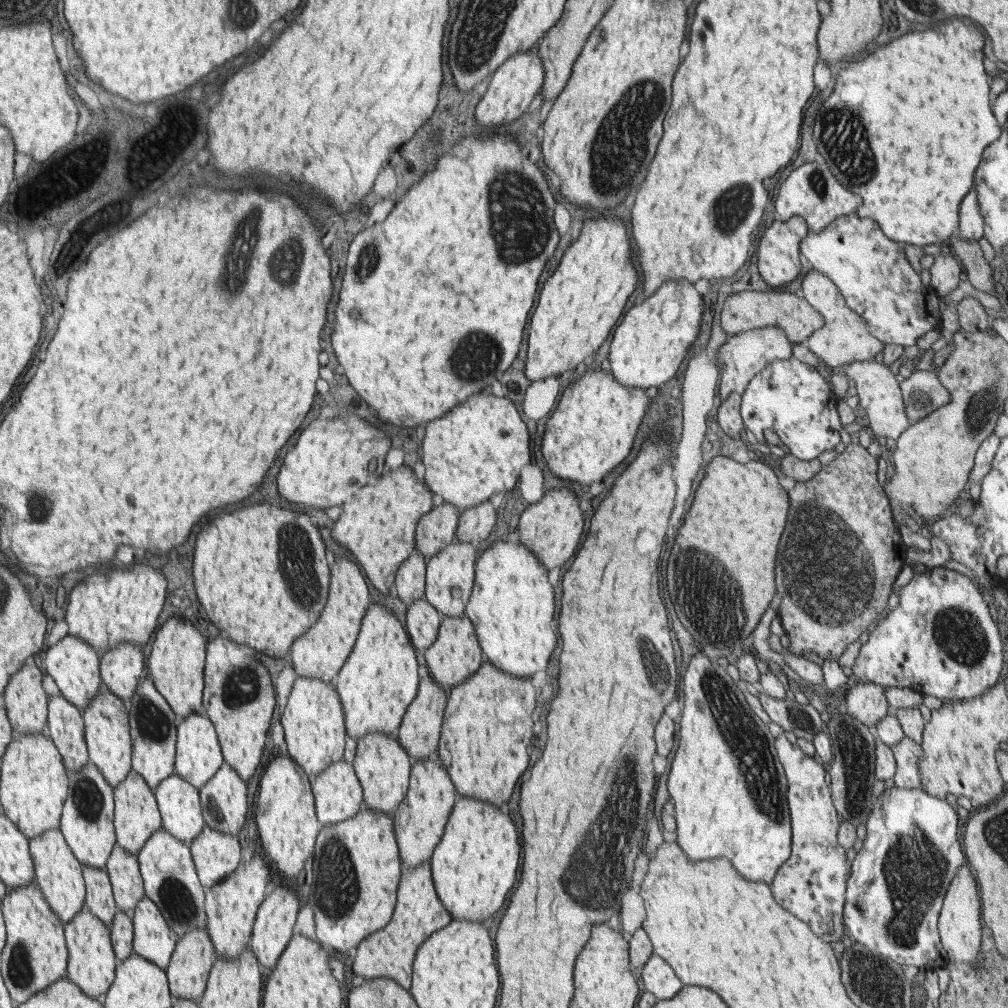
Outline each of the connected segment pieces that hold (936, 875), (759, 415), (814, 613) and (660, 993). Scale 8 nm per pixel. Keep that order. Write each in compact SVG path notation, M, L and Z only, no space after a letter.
M898 786L885 788L880 797L874 799L872 810L865 822L867 833L862 850L856 852L856 857L851 864L850 878L846 882L846 895L844 911L842 911L843 924L847 934L853 941L858 941L861 945L867 946L874 954L888 958L894 964L908 966L917 966L926 970L934 970L945 966L948 961L947 952L941 943L938 930L938 915L942 911L942 905L945 899L946 890L950 887L952 879L956 877L956 871L962 863L966 862L963 846L958 840L958 829L960 822L955 806L951 805L947 799L936 798L929 795L925 790L920 788L900 788Z
M792 356L787 359L775 360L768 363L756 377L748 384L741 395L741 417L758 439L758 442L770 447L771 455L780 457L794 455L800 460L812 460L827 450L834 450L840 445L841 432L844 426L840 423L836 404L840 398L830 390L830 383L826 382L817 368L808 366L805 362Z
M850 443L846 446L842 454L838 454L836 459L830 463L823 465L821 471L811 478L801 479L796 482L794 488L789 490L790 510L788 512L788 522L786 522L786 530L782 534L780 540L780 548L778 548L778 558L776 558L776 588L782 594L782 602L779 608L778 616L781 618L782 626L785 634L790 637L791 643L788 647L790 654L795 657L802 657L805 651L815 652L818 656L828 659L840 659L844 651L848 648L848 644L858 640L858 636L867 630L868 625L876 621L878 615L887 608L888 598L892 592L892 584L896 580L900 570L906 563L905 552L906 545L900 537L899 527L895 525L893 513L889 498L885 494L885 490L878 482L878 460L872 457L868 452L866 444Z
M652 953L643 967L644 991L652 993L658 1000L670 1000L683 988L675 970L661 956Z

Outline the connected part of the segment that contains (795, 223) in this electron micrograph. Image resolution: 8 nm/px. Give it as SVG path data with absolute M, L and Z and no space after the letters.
M798 216L790 217L787 221L776 219L766 229L764 235L760 238L760 245L758 246L758 270L763 280L768 282L769 287L781 290L800 274L802 264L798 259L798 254L801 252L801 242L809 231L807 222L804 218Z

